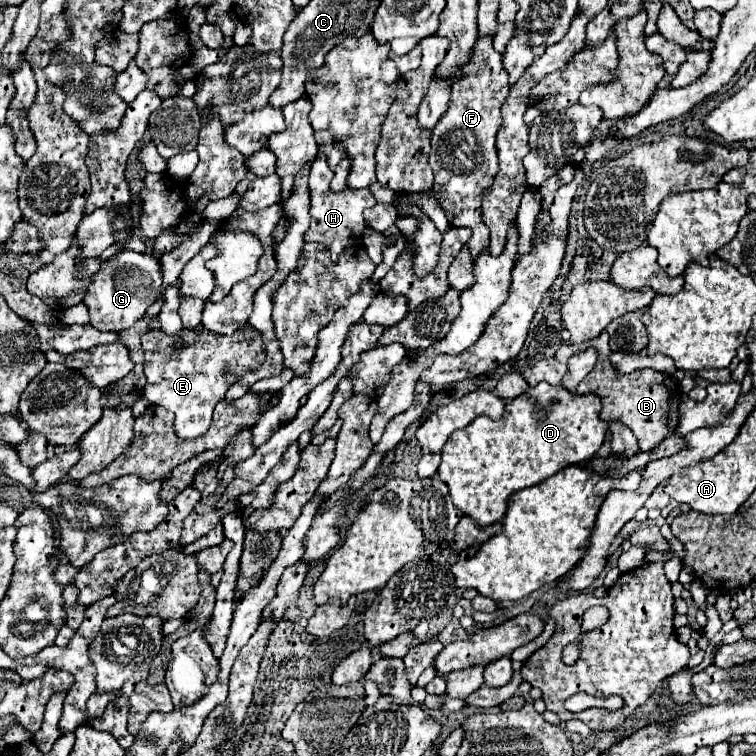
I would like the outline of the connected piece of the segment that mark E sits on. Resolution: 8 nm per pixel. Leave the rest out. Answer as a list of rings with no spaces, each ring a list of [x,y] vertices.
[[[248,324],[234,332],[232,336],[218,336],[206,330],[182,330],[180,334],[180,350],[172,354],[168,344],[174,338],[160,334],[156,328],[142,336],[142,348],[146,356],[144,374],[146,374],[146,388],[144,398],[150,404],[158,404],[174,414],[174,432],[178,438],[198,438],[206,428],[210,428],[212,410],[214,406],[226,396],[228,388],[252,372],[262,364],[264,344]]]

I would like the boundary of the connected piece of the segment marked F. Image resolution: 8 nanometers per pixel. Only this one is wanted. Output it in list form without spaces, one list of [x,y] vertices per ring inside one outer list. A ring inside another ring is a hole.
[[[478,36],[474,52],[470,52],[470,64],[466,64],[466,80],[450,86],[450,104],[446,116],[438,120],[432,130],[432,152],[430,166],[434,170],[434,186],[438,202],[442,204],[448,222],[454,226],[472,228],[472,238],[468,240],[470,256],[476,260],[490,244],[490,232],[480,216],[482,192],[492,184],[498,172],[496,154],[496,132],[502,124],[500,106],[508,96],[508,74],[502,66],[502,54],[494,50],[490,36]]]

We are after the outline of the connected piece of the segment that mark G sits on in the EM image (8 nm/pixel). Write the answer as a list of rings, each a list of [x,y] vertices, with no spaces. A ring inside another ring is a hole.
[[[122,250],[120,254],[102,262],[100,270],[92,276],[84,304],[90,310],[90,324],[98,330],[120,332],[140,320],[146,308],[158,298],[162,286],[160,262],[150,254],[138,254],[134,250]]]

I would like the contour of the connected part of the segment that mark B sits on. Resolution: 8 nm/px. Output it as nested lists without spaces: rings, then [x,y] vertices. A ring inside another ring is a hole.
[[[598,360],[594,370],[582,380],[576,388],[578,394],[594,392],[602,400],[602,420],[610,422],[616,420],[624,426],[628,426],[636,440],[638,440],[638,450],[640,452],[650,452],[654,450],[662,440],[672,436],[678,428],[680,420],[680,402],[682,402],[682,390],[664,372],[656,370],[638,370],[630,374],[620,374],[608,360]],[[678,398],[678,402],[676,402]]]

